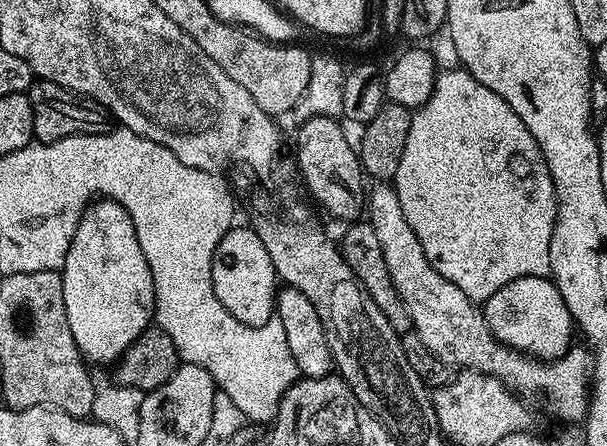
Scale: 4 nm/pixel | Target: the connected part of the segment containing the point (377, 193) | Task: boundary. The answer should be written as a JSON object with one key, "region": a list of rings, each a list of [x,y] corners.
{"region":[[[388,182],[377,183],[375,187],[366,196],[366,220],[382,246],[382,258],[386,258],[390,282],[394,282],[394,290],[398,290],[410,314],[412,331],[426,342],[426,350],[452,365],[453,369],[485,372],[487,376],[499,378],[521,397],[545,400],[558,419],[579,425],[588,415],[591,351],[584,346],[572,346],[557,360],[542,360],[500,343],[484,320],[477,301],[462,294],[454,282],[442,278],[442,274],[430,266],[430,258],[426,258],[418,234],[410,230],[410,222],[406,222],[406,214],[402,214],[402,202],[398,202],[395,187]]]}

